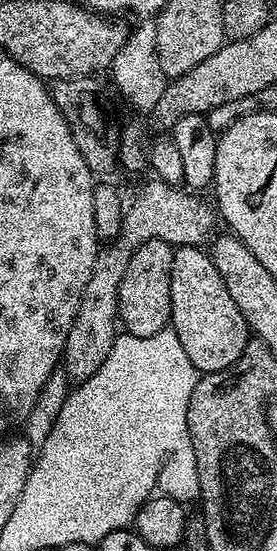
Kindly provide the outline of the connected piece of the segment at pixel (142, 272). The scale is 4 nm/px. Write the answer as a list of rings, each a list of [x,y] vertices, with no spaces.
[[[145,239],[132,253],[132,257],[128,261],[128,269],[118,286],[118,317],[125,334],[136,337],[152,337],[152,333],[160,333],[170,327],[173,256],[174,248],[159,239]]]

